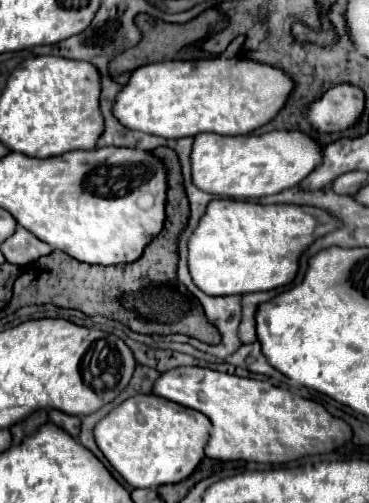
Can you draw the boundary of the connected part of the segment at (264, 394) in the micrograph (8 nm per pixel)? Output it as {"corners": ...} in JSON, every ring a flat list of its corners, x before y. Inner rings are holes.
{"corners":[[175,368,161,374,153,392,181,406,199,410,211,420,213,430,205,454,213,460,285,464,303,456,333,452,353,438,351,426,331,416,321,404,293,398,287,390,263,380,239,378,207,368]]}

